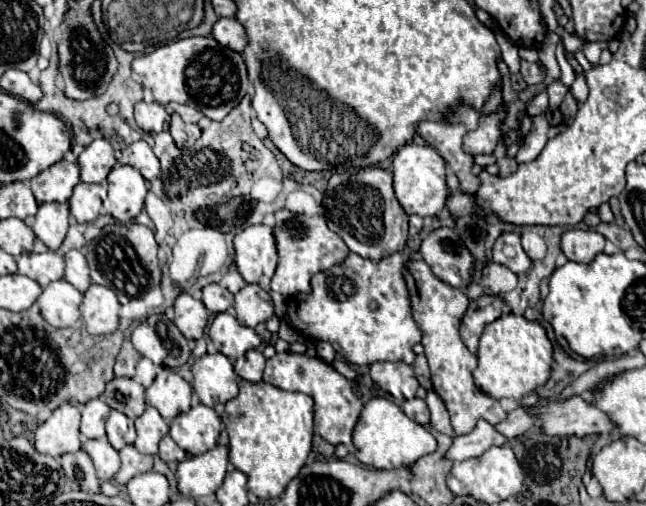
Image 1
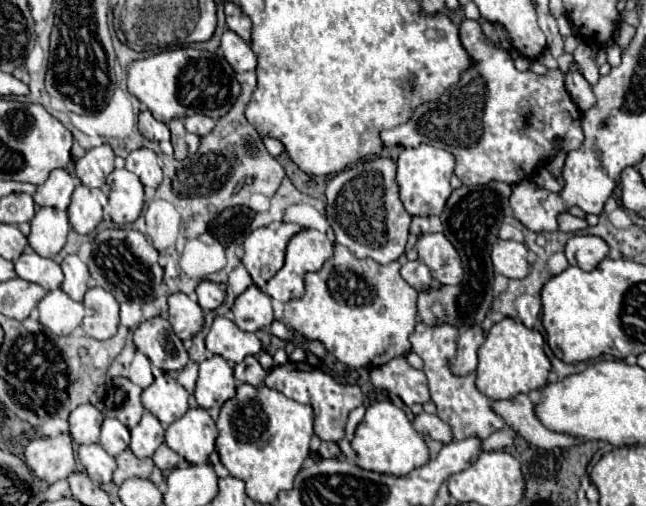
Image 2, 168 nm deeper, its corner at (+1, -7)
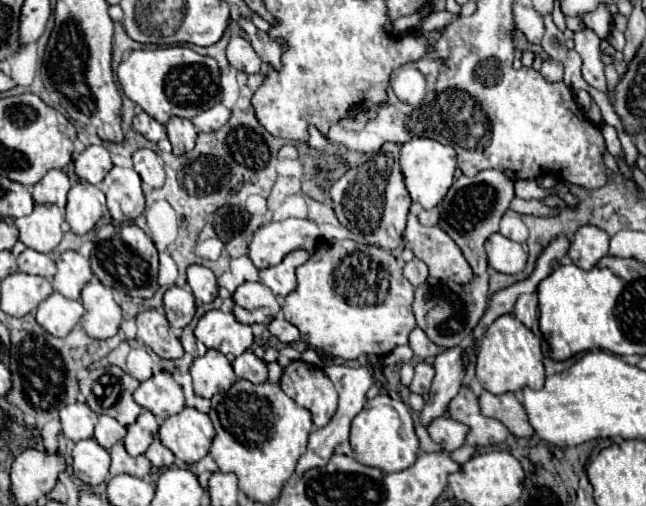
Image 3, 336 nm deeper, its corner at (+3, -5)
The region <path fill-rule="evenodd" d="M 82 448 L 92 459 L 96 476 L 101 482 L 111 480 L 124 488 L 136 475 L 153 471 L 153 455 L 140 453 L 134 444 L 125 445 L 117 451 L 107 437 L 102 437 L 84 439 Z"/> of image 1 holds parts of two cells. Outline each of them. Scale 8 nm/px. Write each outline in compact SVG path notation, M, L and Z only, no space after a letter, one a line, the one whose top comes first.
M107 437L94 440L84 439L82 448L92 459L98 480L112 481L114 475L120 470L121 460L119 451L112 447Z
M134 444L125 445L119 451L119 456L121 460L120 470L114 475L112 481L121 488L124 488L128 481L136 477L136 475L153 471L153 455L140 453L134 447Z

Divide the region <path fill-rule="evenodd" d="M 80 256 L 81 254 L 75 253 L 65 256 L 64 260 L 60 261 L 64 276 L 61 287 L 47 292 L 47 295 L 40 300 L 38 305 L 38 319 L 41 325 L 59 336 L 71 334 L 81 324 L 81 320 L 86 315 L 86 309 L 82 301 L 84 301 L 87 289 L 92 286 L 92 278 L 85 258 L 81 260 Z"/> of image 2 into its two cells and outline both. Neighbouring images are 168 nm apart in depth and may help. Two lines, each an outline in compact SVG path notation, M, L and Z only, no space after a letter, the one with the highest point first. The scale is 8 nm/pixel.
M75 253L65 256L64 260L60 261L64 276L61 289L76 302L84 301L87 289L92 286L88 264L85 258L81 260L80 256L81 254Z
M55 288L40 300L38 305L39 322L59 336L71 334L86 315L82 302L69 298L60 288Z

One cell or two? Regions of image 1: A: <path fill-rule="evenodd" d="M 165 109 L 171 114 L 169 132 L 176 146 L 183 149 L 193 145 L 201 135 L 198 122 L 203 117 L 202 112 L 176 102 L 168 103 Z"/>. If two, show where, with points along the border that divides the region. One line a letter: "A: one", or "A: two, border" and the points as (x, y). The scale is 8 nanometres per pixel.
A: two, border (171, 114), (175, 111), (186, 122), (197, 124)

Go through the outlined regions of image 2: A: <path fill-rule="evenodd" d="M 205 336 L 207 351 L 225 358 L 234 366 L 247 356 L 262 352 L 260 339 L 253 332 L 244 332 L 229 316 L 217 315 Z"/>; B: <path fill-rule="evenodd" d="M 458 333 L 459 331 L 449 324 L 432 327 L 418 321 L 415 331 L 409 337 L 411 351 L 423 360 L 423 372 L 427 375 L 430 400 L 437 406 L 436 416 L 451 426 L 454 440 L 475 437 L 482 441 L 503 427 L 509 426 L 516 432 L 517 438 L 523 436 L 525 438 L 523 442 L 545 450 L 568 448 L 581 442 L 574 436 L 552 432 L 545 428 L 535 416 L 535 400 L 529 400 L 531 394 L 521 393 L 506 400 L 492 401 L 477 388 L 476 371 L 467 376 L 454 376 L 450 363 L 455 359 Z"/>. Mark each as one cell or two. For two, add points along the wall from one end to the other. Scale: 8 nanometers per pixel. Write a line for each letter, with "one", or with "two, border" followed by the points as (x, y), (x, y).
A: one
B: two, border (492, 401), (490, 407), (506, 425)

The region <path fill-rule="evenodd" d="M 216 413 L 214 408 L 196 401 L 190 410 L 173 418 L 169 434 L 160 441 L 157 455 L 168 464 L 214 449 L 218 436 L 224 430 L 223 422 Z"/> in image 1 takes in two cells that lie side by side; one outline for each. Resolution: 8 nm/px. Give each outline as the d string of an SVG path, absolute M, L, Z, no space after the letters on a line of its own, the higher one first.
M199 401L190 410L173 418L169 434L187 456L207 453L216 447L219 435L224 430L223 422L214 408Z
M170 434L164 436L160 441L157 455L167 464L172 461L182 462L187 457L185 451L178 447L177 443L170 437Z

